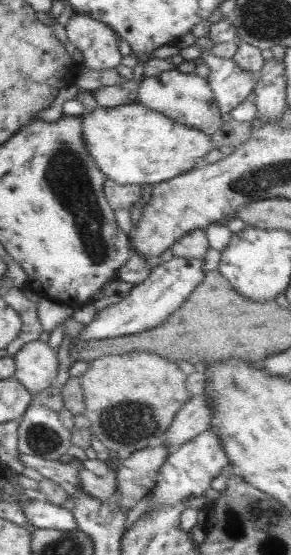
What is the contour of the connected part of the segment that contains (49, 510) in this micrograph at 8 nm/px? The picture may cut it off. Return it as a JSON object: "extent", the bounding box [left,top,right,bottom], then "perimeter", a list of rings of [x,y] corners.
{"extent":[19,500,78,531],"perimeter":[[[46,500],[37,502],[26,501],[27,505],[19,505],[19,512],[39,529],[57,529],[59,531],[75,531],[78,529],[77,522],[63,506],[49,504]]]}

